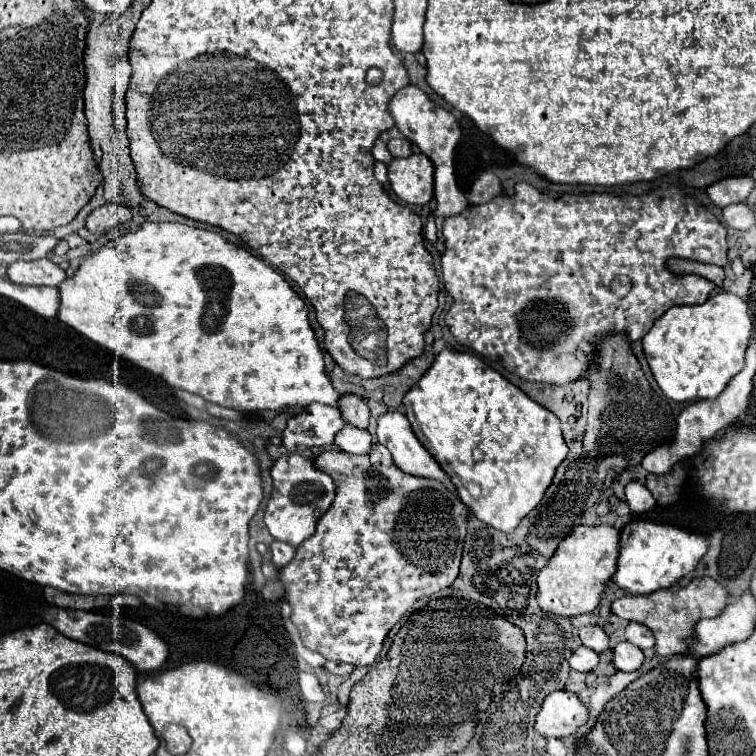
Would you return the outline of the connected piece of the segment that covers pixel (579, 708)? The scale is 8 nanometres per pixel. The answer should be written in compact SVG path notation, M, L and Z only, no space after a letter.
M561 689L551 691L545 697L541 711L537 713L535 731L545 739L571 737L587 721L589 721L589 709L581 703L579 695Z

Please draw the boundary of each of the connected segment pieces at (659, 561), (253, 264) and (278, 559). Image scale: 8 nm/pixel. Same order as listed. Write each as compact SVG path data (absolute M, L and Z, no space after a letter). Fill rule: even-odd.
M635 519L621 529L621 553L613 581L621 589L633 595L645 595L659 589L669 589L683 575L687 575L697 567L707 547L709 547L709 537L705 533L693 533L677 525Z
M147 221L137 231L131 231L127 235L107 243L97 253L89 255L77 267L75 275L67 277L59 285L59 297L61 297L61 307L59 307L59 313L57 313L59 321L63 321L65 325L75 329L77 333L87 337L89 341L93 341L93 343L97 343L105 349L115 351L119 357L135 363L137 367L141 367L141 369L145 369L145 371L149 371L157 377L163 377L163 381L167 381L171 387L197 393L205 401L217 403L221 407L237 409L237 411L263 411L263 409L281 409L281 407L291 407L291 405L307 407L311 403L325 403L325 405L337 407L339 393L331 387L331 381L327 377L323 353L321 353L319 343L315 339L315 333L311 329L309 313L307 313L307 307L305 307L303 299L293 291L293 287L283 279L283 275L279 275L271 265L267 265L263 259L251 255L247 249L225 241L219 233L199 229L199 227L191 227L191 225L183 225L183 223L151 223L151 221ZM215 291L221 297L223 315L217 317L215 329L207 329L207 327L203 327L203 317L207 315L209 301L211 301L211 295Z
M279 541L271 543L271 559L277 569L285 567L293 559L293 555L295 555L295 547L291 547L287 543L279 543Z

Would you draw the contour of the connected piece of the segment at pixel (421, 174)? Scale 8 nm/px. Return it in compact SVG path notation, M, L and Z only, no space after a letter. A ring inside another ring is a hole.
M421 153L393 159L387 165L391 191L407 205L427 205L433 199L433 167Z

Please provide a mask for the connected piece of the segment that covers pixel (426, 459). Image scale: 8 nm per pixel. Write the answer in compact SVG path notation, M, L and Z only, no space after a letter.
M387 411L387 413L379 415L377 439L381 445L385 445L391 451L393 461L401 471L405 471L409 475L417 475L417 477L437 479L443 485L453 489L451 481L447 479L447 475L439 467L439 463L435 463L431 453L421 447L419 439L415 437L415 433L409 425L409 419L403 413Z

